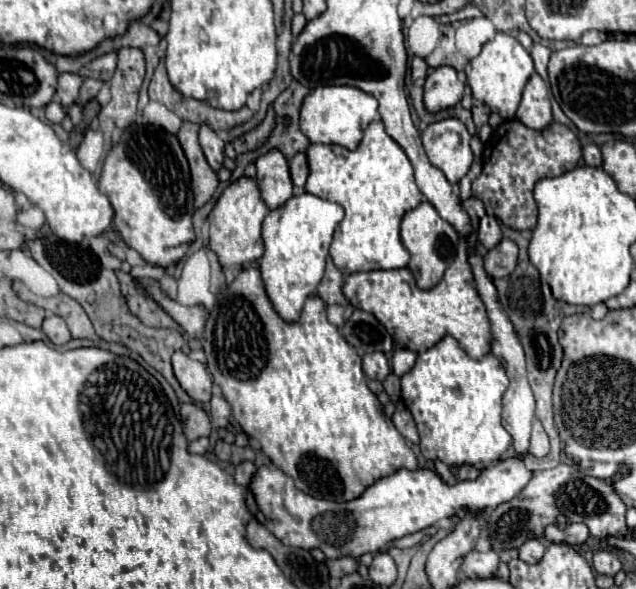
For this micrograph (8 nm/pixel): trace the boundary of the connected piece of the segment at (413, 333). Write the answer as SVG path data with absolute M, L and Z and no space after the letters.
M459 253L447 267L441 283L429 291L419 289L411 271L405 267L393 271L351 273L345 277L343 293L353 307L373 313L377 321L389 331L397 347L421 353L439 343L445 335L451 335L471 359L481 359L491 351L493 335L487 309L477 293L475 277L467 257Z

